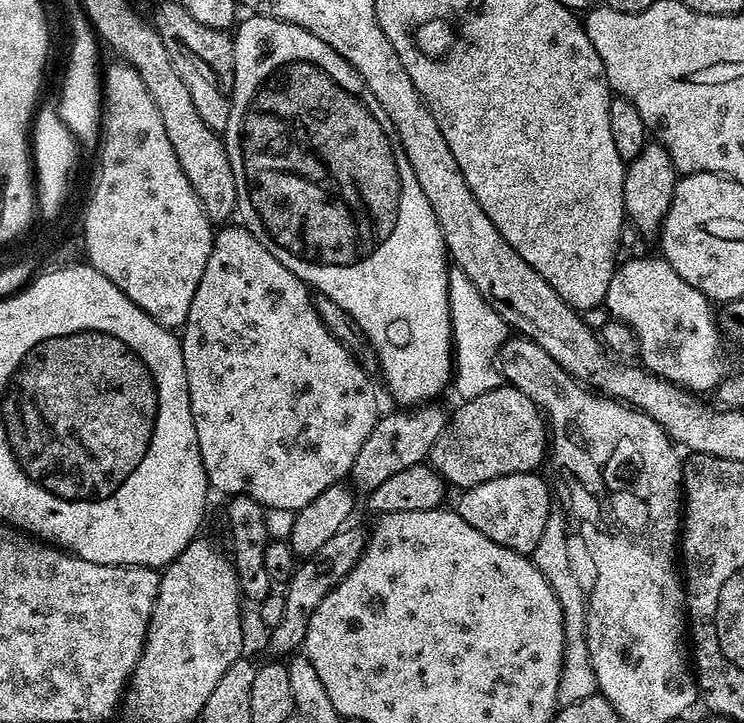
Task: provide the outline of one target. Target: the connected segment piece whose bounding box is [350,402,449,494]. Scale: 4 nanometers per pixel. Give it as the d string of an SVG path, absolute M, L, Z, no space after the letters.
M425 402L419 406L408 406L403 410L396 410L400 412L392 412L389 416L388 413L381 415L380 419L376 421L374 430L370 430L370 438L366 438L366 442L362 442L362 450L358 450L358 458L354 458L350 462L350 468L352 468L350 484L357 493L367 494L378 490L378 486L382 486L382 482L387 482L393 474L406 470L406 466L423 464L427 461L434 442L438 442L438 434L442 434L442 430L448 424L449 413L443 412L438 405L439 403L436 402Z

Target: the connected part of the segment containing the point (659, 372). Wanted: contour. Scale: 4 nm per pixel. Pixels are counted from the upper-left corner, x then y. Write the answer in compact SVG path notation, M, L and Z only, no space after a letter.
M659 255L656 256L640 256L625 264L623 261L610 278L603 307L608 308L607 315L611 319L620 320L634 330L640 347L639 363L655 376L697 394L705 394L711 388L712 391L719 389L726 371L724 372L725 341L722 339L717 309L712 309L715 308L713 301L708 300L706 294L694 290L694 286L690 286L683 278L678 278L674 266L670 266Z

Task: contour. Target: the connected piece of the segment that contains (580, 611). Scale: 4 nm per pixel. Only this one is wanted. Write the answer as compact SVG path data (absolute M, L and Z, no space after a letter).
M554 510L550 518L546 518L546 530L542 530L542 538L538 538L538 546L530 554L530 559L538 570L550 582L556 591L558 602L562 606L564 619L564 667L561 670L559 699L564 704L572 704L593 695L597 691L596 675L588 657L588 639L584 633L584 613L586 611L586 592L580 589L580 580L572 573L572 560L568 557L568 540L570 544L570 525L565 513Z

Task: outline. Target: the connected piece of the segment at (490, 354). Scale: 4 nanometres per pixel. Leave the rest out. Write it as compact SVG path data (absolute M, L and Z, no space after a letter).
M456 265L448 269L447 306L453 341L453 387L456 386L460 398L464 400L499 388L504 382L499 366L500 348L509 339L510 329L479 293L466 272Z

